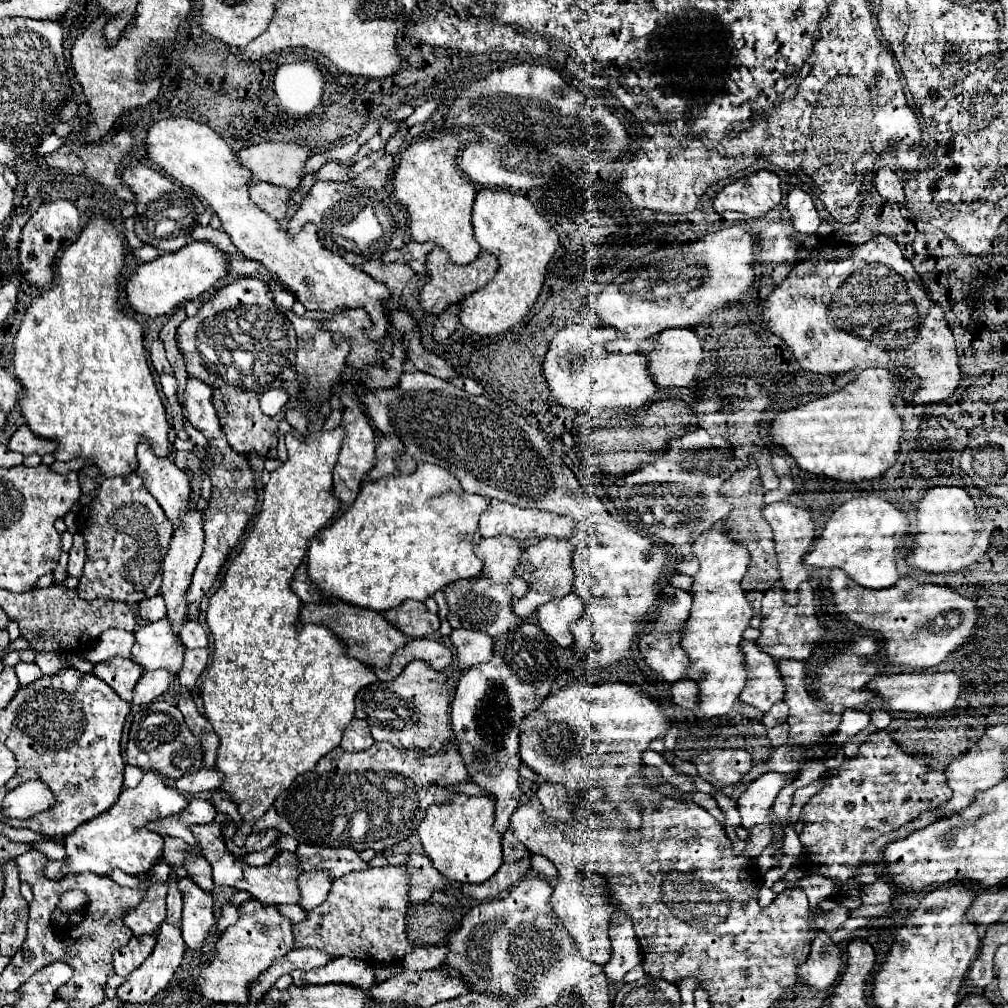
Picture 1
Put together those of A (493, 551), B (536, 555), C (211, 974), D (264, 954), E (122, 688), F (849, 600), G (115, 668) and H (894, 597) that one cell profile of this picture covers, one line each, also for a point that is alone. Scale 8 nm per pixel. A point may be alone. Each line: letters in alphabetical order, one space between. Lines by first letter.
A
B
C D
E G
F H

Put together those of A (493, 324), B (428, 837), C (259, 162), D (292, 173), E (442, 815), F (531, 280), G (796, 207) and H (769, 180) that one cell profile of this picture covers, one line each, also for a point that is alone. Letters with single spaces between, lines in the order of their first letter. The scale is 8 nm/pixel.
A F
B E
C D
G
H

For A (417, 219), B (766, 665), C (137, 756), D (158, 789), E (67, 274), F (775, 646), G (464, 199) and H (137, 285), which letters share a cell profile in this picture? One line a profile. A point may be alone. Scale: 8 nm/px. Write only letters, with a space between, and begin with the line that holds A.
A G
B
C
D
E
F
H

